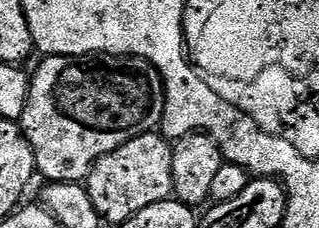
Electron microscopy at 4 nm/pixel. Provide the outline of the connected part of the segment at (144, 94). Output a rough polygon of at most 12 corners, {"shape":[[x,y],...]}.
{"shape":[[47,56],[20,128],[47,182],[85,182],[162,124],[142,57]]}

